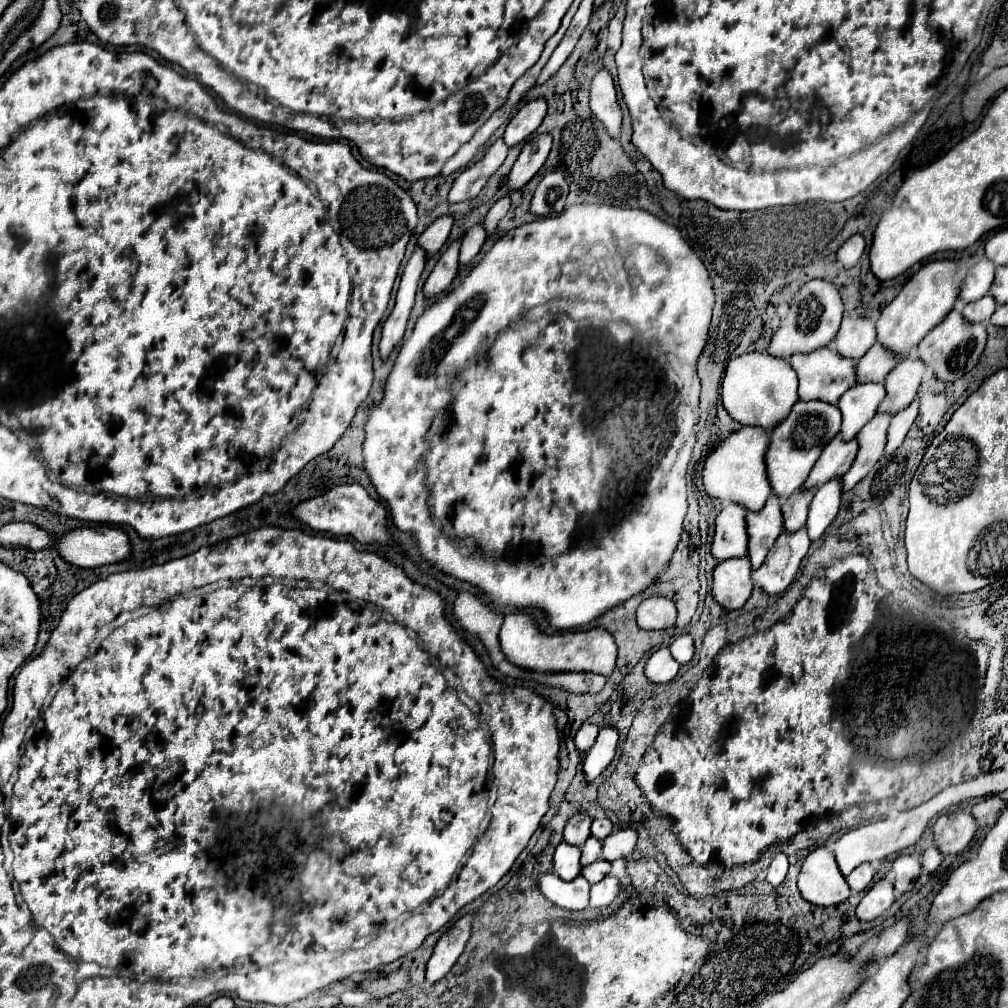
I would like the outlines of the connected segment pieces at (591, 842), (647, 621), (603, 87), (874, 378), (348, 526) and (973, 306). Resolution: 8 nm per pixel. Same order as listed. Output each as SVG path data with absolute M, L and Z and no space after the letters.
M590 836L590 838L580 846L580 850L582 850L582 864L584 864L584 866L602 858L602 844L600 844L598 838L592 838L592 836Z
M648 598L638 606L638 626L644 630L666 630L676 622L676 606L668 598Z
M602 68L590 84L590 110L594 116L606 126L608 134L614 138L620 136L620 122L622 122L622 112L616 100L616 90L612 76L606 68Z
M876 342L864 358L858 360L858 382L884 382L898 360L900 358L894 352Z
M358 484L336 486L320 496L300 502L290 510L290 514L312 528L314 532L330 532L336 536L352 536L362 544L368 542L388 542L390 534L386 532L386 510L376 500L368 496L368 492Z
M986 294L982 296L980 300L976 302L968 302L962 306L962 316L968 320L968 322L988 322L990 316L994 314L996 310L996 302L994 302L994 296L992 294Z

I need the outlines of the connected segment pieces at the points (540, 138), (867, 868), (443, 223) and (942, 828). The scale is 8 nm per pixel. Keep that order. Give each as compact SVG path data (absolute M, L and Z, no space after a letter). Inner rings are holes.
M536 134L528 142L524 142L522 152L508 176L508 188L516 190L522 188L546 162L548 152L552 148L552 136L550 134Z
M860 864L858 868L854 868L848 876L846 876L846 882L848 886L854 890L854 892L862 892L868 888L868 884L872 882L874 878L874 868L872 864Z
M442 216L442 218L438 218L436 222L432 222L432 224L420 234L418 244L426 250L428 256L436 254L436 252L442 248L442 244L448 240L452 222L454 222L452 216Z
M956 810L952 814L942 814L934 826L934 840L944 854L962 852L976 834L976 820L968 810Z

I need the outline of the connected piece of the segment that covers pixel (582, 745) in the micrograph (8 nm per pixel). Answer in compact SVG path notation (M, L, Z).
M584 722L580 726L580 730L576 732L576 746L586 752L592 748L592 744L596 742L596 734L598 734L598 726L596 724L590 724L590 722Z

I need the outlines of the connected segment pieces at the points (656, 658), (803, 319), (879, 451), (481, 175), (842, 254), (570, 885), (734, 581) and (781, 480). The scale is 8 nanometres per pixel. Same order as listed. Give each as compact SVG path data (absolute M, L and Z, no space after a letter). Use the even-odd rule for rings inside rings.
M662 646L648 658L644 672L650 682L670 682L678 670L680 670L680 664L670 656L670 650Z
M826 280L808 282L794 296L794 300L790 304L790 312L782 320L780 328L776 330L768 352L776 358L790 358L794 354L808 354L810 350L830 346L836 332L838 332L838 326L840 326L840 320L842 320L842 310L844 310L844 306L842 306L840 294L838 294L834 284L830 284Z
M876 414L860 432L858 432L858 456L852 464L852 468L842 476L844 478L844 490L854 488L870 470L872 466L880 460L886 448L886 434L890 426L892 416L890 414Z
M498 138L494 144L490 144L488 150L486 150L486 154L478 162L466 166L458 174L458 178L452 184L448 200L454 204L454 202L476 198L478 192L482 190L482 186L488 182L488 178L504 162L506 152L508 152L508 146L506 146L506 142L502 138Z
M860 234L850 236L850 238L838 248L838 252L836 252L838 264L840 264L842 268L852 268L852 266L860 260L864 248L866 248L866 242L864 242L864 238L862 238Z
M544 872L538 880L538 888L544 898L566 910L584 910L588 908L590 884L578 876L570 882L558 878L554 872Z
M730 558L716 566L712 592L716 602L726 610L738 610L752 594L750 558Z
M798 400L792 406L788 418L770 432L770 448L766 454L768 480L772 492L778 498L788 498L792 492L802 488L822 450L840 432L840 426L842 426L842 414L834 404L820 402L820 400L808 400L808 402Z

